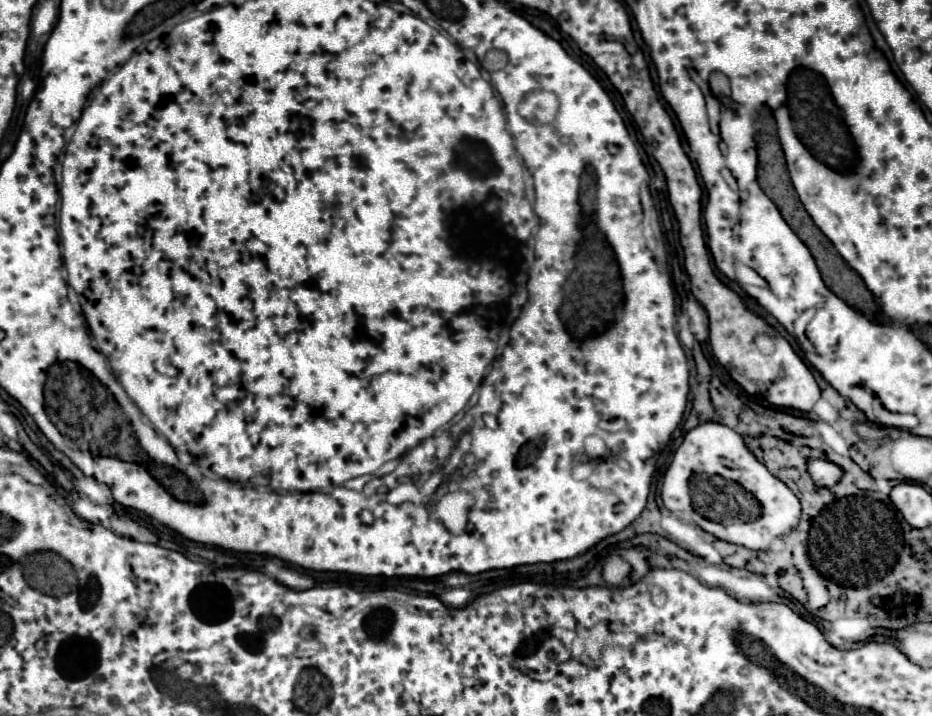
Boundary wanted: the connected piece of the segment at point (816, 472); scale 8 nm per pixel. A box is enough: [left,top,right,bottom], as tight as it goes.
[808,460,842,488]

